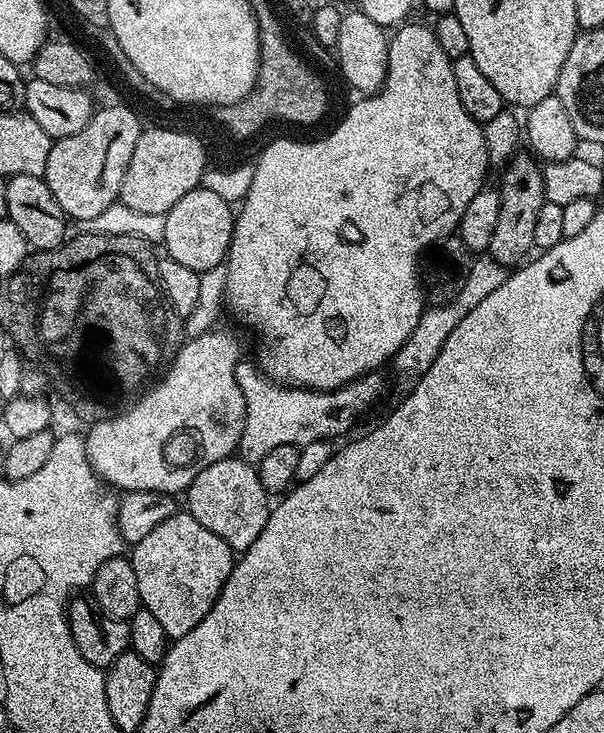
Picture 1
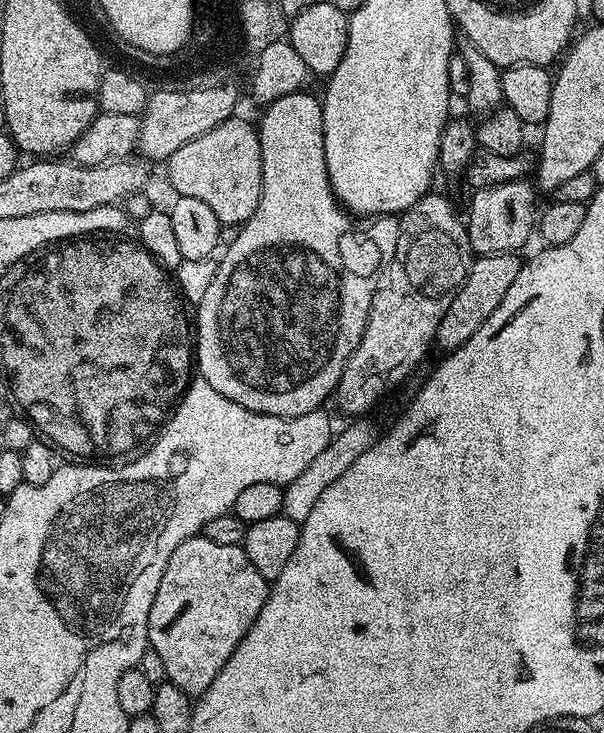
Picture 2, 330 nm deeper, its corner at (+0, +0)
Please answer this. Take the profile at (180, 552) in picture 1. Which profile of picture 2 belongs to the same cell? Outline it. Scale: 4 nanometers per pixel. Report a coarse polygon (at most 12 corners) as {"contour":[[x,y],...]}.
{"contour":[[241,545],[170,554],[148,643],[200,697],[269,591]]}

